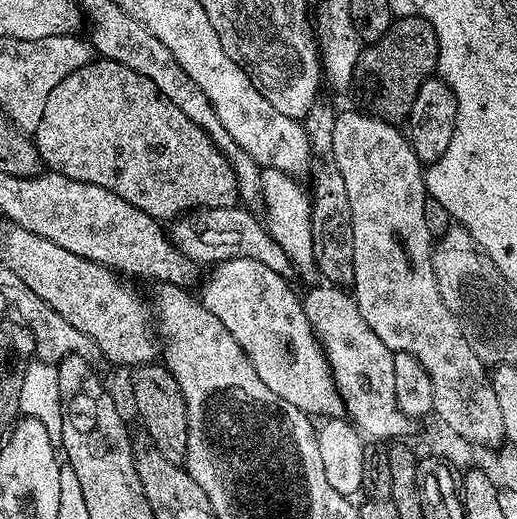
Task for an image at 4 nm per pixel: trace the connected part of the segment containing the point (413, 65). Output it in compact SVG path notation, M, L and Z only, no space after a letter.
M398 17L391 24L391 28L377 42L370 42L362 49L358 57L356 70L356 81L361 82L361 94L365 97L365 102L370 111L384 122L401 124L406 121L415 104L415 96L419 96L419 88L437 68L437 37L435 28L427 24L427 20L422 18L402 18Z

